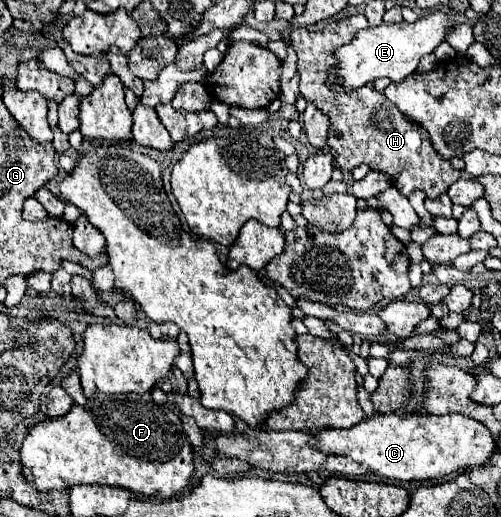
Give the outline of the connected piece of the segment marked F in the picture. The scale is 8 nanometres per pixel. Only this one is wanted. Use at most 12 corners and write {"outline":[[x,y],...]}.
{"outline":[[97,395],[31,427],[39,491],[171,499],[195,471],[151,395]]}

